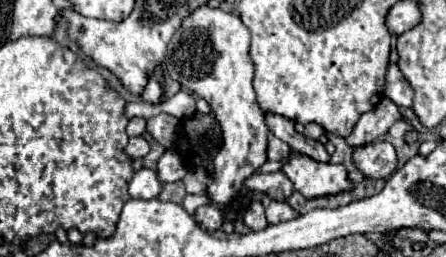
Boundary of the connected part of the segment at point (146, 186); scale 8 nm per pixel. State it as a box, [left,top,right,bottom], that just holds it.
[130,169,162,199]

